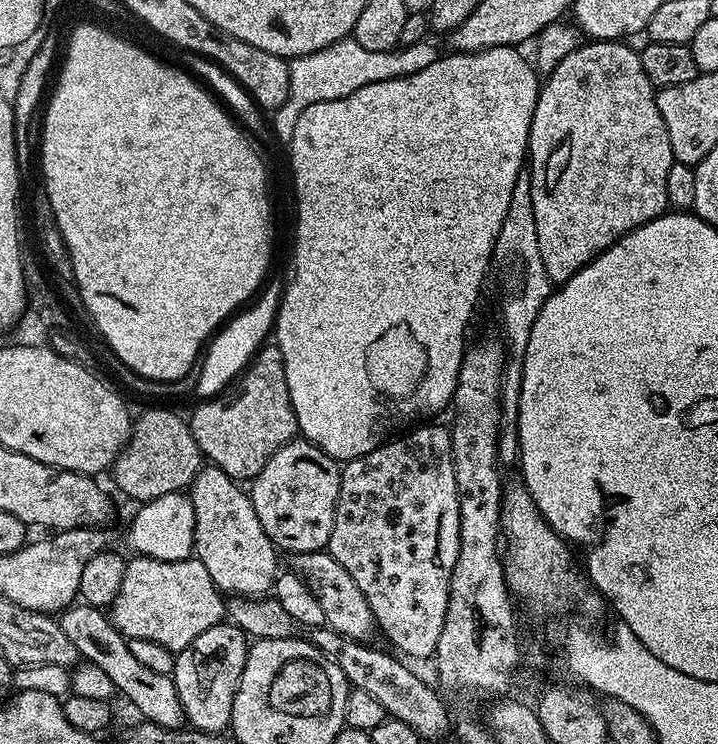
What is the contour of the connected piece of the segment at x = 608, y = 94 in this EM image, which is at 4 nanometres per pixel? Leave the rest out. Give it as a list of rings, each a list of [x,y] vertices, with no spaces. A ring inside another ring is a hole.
[[[592,40],[581,43],[566,58],[558,62],[552,72],[547,73],[546,79],[540,85],[538,102],[534,106],[534,118],[530,122],[527,159],[530,161],[530,168],[532,164],[530,179],[534,226],[538,230],[538,254],[546,274],[556,286],[564,284],[574,274],[578,274],[578,270],[582,270],[598,254],[614,246],[614,242],[621,240],[628,232],[664,215],[670,208],[666,194],[666,174],[670,174],[670,166],[674,162],[670,134],[666,134],[666,122],[658,110],[657,89],[652,87],[650,78],[646,78],[646,70],[642,70],[642,58],[639,51],[635,47],[632,49],[628,44],[631,43],[618,40]]]

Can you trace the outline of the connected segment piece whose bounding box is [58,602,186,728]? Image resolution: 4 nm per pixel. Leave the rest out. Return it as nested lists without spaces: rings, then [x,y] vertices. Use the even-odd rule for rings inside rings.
[[[83,602],[73,603],[59,613],[58,619],[62,626],[62,634],[74,642],[77,657],[87,663],[98,666],[114,682],[117,693],[125,696],[138,711],[143,719],[158,726],[180,728],[185,723],[184,708],[176,693],[176,684],[171,676],[154,674],[147,666],[142,666],[134,654],[130,654],[128,640],[120,635],[120,631],[112,625],[111,619],[101,609]]]

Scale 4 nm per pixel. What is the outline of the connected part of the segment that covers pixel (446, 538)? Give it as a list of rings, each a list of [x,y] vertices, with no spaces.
[[[428,422],[408,431],[400,434],[405,436],[397,435],[370,450],[370,454],[343,465],[334,530],[326,550],[340,565],[346,566],[358,590],[366,594],[376,627],[381,633],[384,631],[385,638],[393,644],[391,647],[405,657],[424,660],[427,656],[428,659],[435,657],[438,634],[442,634],[442,626],[446,622],[450,578],[458,558],[460,511],[458,486],[454,482],[451,431],[447,427],[439,428],[436,422]]]

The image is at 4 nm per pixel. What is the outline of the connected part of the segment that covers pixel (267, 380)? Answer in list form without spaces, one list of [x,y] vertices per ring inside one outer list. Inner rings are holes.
[[[275,342],[260,348],[238,379],[229,384],[220,395],[197,404],[188,420],[188,428],[194,434],[194,442],[198,442],[201,457],[221,468],[230,479],[237,482],[255,480],[262,466],[266,466],[272,455],[298,432],[296,415],[290,402],[290,390],[286,386],[286,366],[282,362],[282,350]]]

